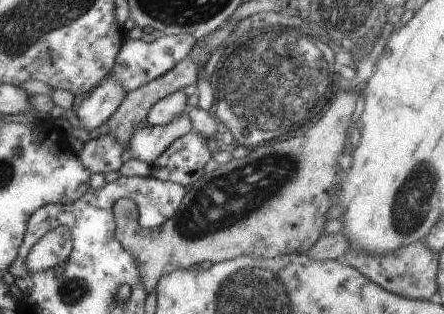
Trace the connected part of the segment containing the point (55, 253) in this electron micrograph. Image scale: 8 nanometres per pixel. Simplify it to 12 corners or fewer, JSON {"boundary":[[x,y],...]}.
{"boundary":[[66,227],[42,235],[28,251],[28,273],[64,262],[72,239]]}

